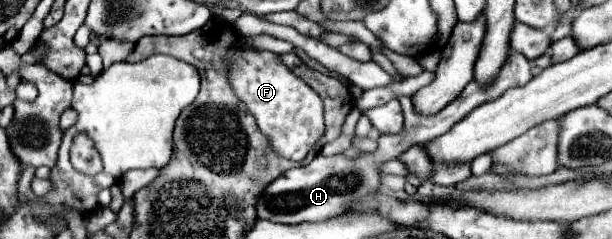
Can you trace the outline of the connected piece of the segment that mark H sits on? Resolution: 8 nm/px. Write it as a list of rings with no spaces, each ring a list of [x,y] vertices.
[[[510,51],[508,59],[504,61],[502,69],[498,71],[496,79],[490,85],[482,85],[476,79],[472,79],[464,87],[464,91],[450,105],[446,105],[442,109],[442,113],[436,113],[436,115],[420,115],[412,107],[410,97],[400,97],[402,111],[406,111],[406,117],[408,117],[408,127],[404,127],[402,133],[386,135],[384,141],[378,141],[376,151],[362,153],[356,159],[348,159],[344,155],[332,155],[332,157],[316,155],[316,159],[310,161],[308,165],[286,171],[286,175],[282,175],[282,177],[278,177],[278,181],[270,183],[266,193],[262,193],[262,197],[258,199],[258,207],[256,207],[258,217],[274,221],[274,223],[304,223],[304,221],[320,221],[320,219],[336,217],[336,215],[344,213],[352,201],[362,199],[380,187],[380,181],[382,181],[380,167],[386,161],[398,159],[406,149],[410,149],[416,143],[428,143],[428,141],[440,137],[454,123],[458,123],[462,117],[466,117],[474,107],[500,97],[506,89],[526,85],[526,81],[532,79],[530,69],[532,69],[532,65],[526,57],[522,57],[522,53]]]

